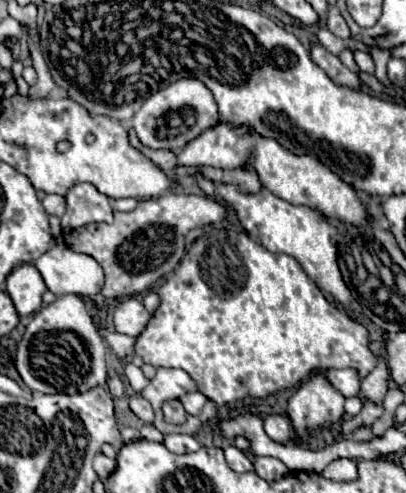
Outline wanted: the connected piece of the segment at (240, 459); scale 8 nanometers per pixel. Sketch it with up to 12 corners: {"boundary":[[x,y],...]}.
{"boundary":[[237,446],[225,448],[231,470],[253,470],[251,460]]}

